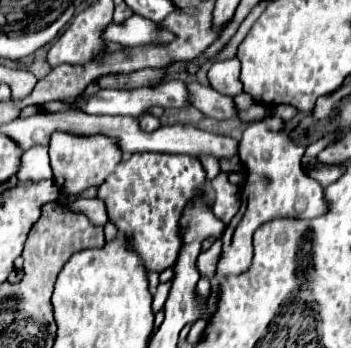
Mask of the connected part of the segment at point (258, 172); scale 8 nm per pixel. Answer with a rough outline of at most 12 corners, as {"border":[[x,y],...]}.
{"border":[[284,120],[250,124],[240,140],[242,206],[222,236],[212,278],[252,262],[252,234],[274,218],[328,212]]}

